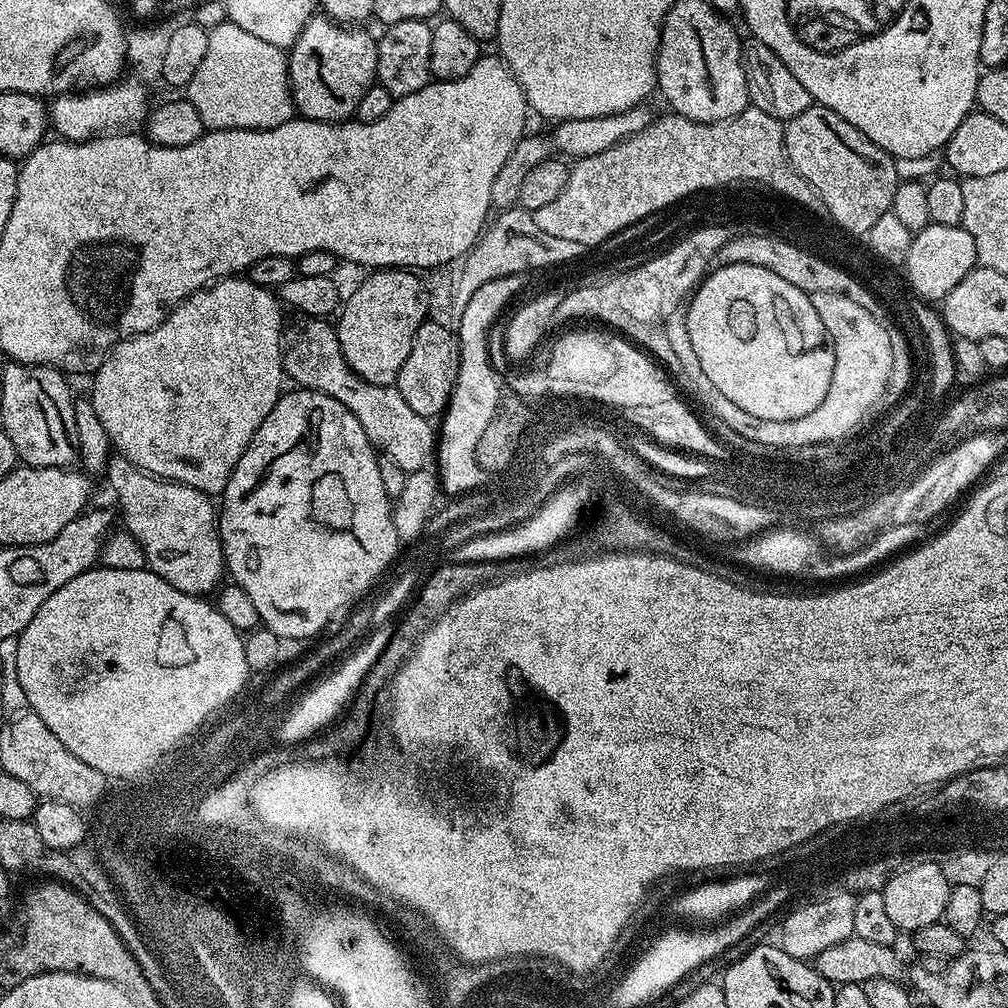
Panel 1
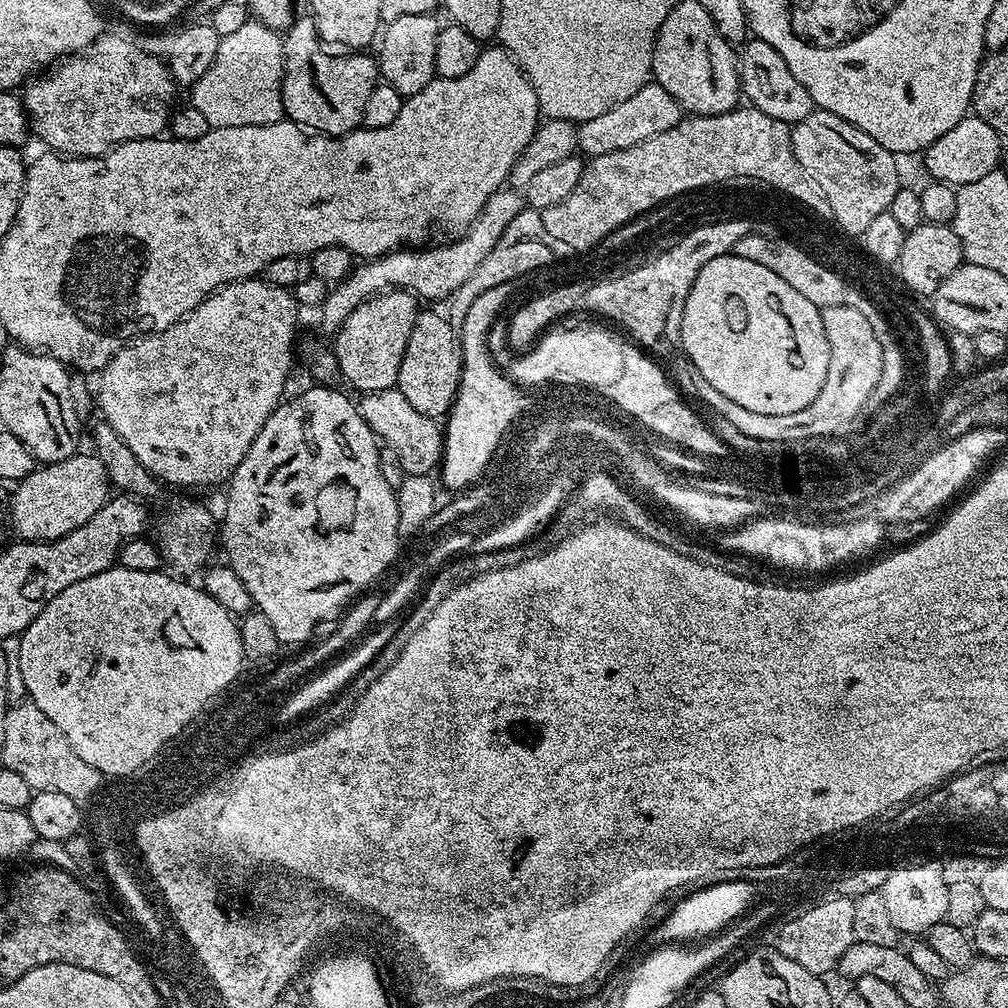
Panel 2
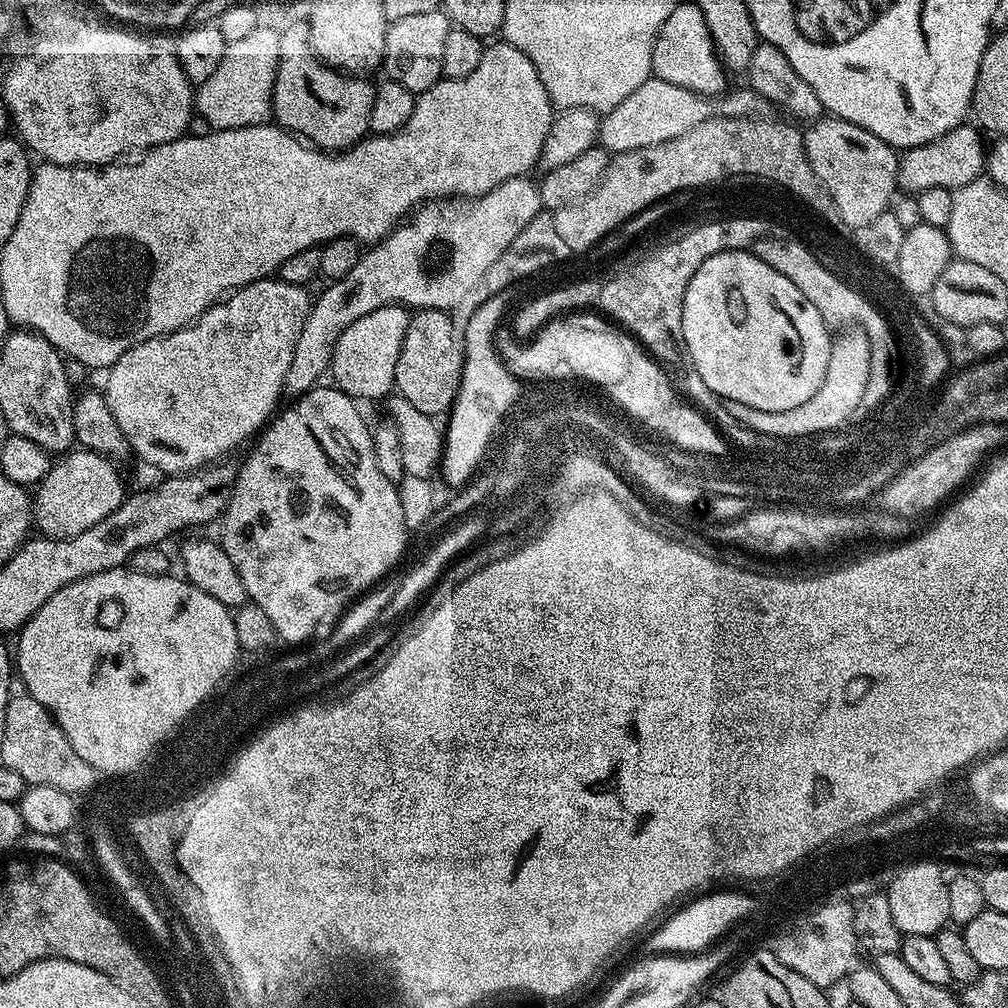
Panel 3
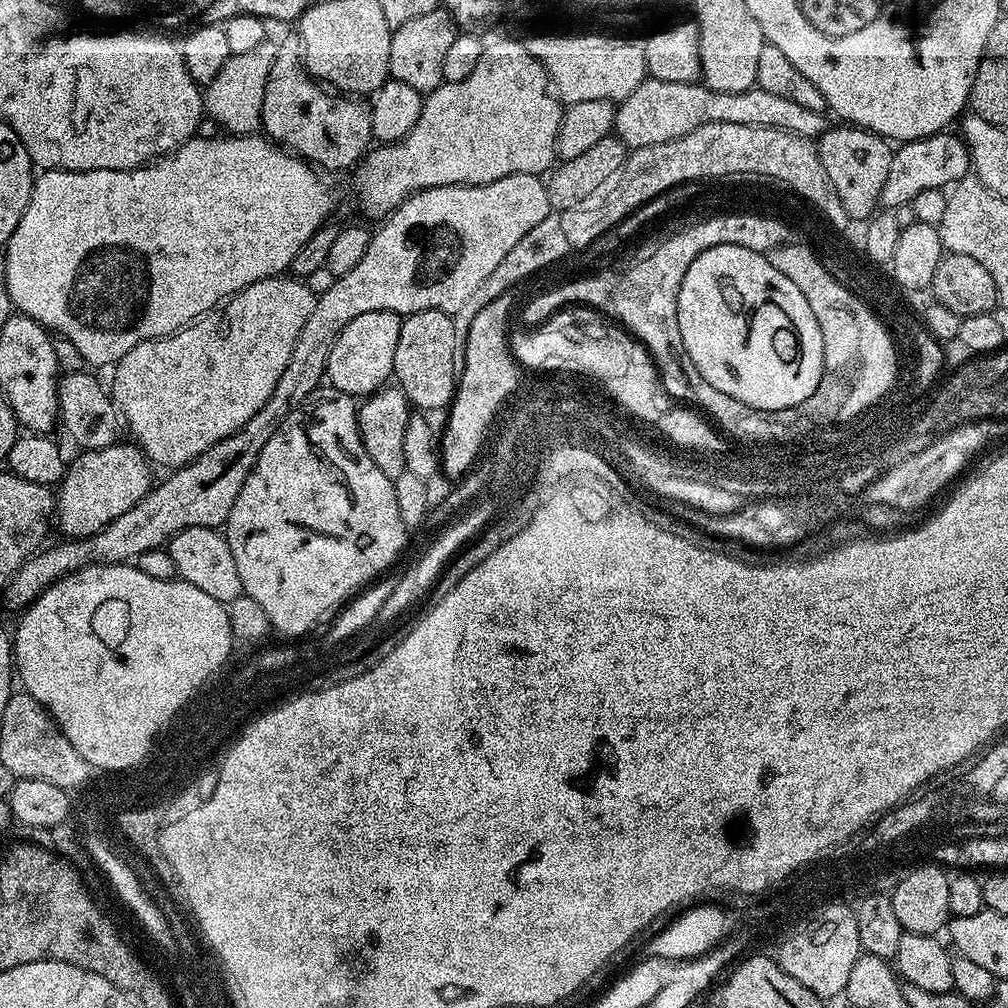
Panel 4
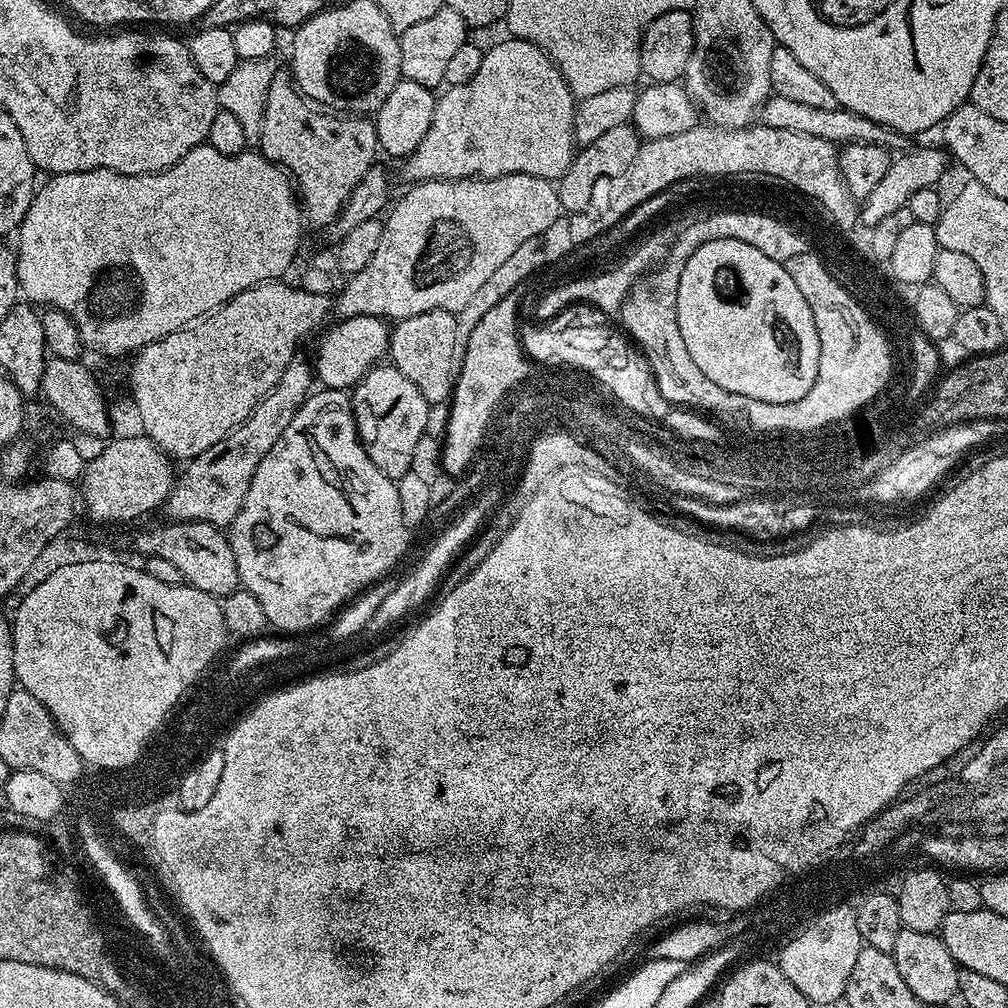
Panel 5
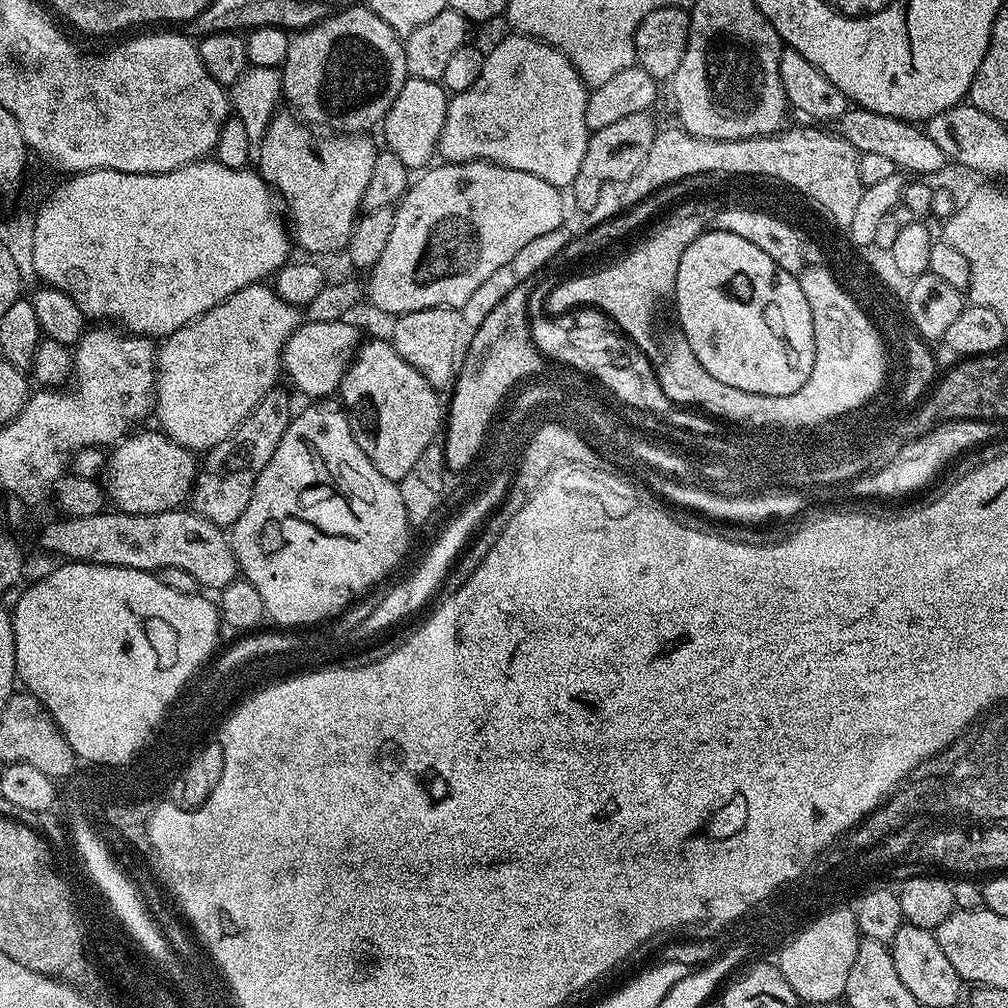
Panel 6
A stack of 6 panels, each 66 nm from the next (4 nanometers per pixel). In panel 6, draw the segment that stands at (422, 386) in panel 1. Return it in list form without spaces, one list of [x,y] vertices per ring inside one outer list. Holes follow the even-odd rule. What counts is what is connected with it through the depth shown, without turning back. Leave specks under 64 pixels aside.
[[[431,308],[430,310],[414,310],[404,316],[397,316],[391,321],[392,336],[390,342],[426,382],[437,390],[451,389],[464,365],[468,353],[468,344],[472,341],[470,334],[462,331],[462,314],[458,308]]]

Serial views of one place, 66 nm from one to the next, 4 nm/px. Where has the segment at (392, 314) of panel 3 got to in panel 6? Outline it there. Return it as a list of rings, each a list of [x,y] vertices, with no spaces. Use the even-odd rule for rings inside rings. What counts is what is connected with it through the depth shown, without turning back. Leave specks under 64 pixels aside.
[[[347,319],[343,320],[308,320],[301,323],[298,330],[290,336],[284,347],[282,357],[282,372],[288,380],[304,396],[308,398],[328,398],[339,389],[340,384],[344,381],[344,372],[348,365],[352,363],[361,343],[362,337],[354,325],[348,324]]]

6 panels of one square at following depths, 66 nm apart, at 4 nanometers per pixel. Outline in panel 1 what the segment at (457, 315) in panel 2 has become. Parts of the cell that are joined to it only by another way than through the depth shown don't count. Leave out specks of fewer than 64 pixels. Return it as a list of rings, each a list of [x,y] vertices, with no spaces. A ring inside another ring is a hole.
[[[513,206],[503,209],[499,213],[500,217],[496,221],[493,219],[487,225],[490,229],[490,234],[486,240],[480,240],[482,246],[478,246],[480,250],[476,252],[476,256],[472,259],[472,276],[468,272],[468,278],[462,280],[462,288],[453,285],[450,290],[452,297],[448,300],[448,317],[447,323],[452,326],[459,325],[462,318],[462,310],[466,310],[466,306],[470,303],[470,298],[477,292],[474,288],[474,278],[490,278],[490,282],[494,282],[494,278],[506,278],[513,276],[519,272],[531,272],[533,270],[547,269],[547,264],[552,266],[559,265],[558,248],[554,247],[554,239],[550,238],[550,234],[542,234],[542,230],[535,226],[535,221],[532,219],[531,213],[524,216],[524,244],[522,250],[526,250],[522,256],[518,256],[518,236],[520,236],[520,226],[522,226],[522,208]]]

